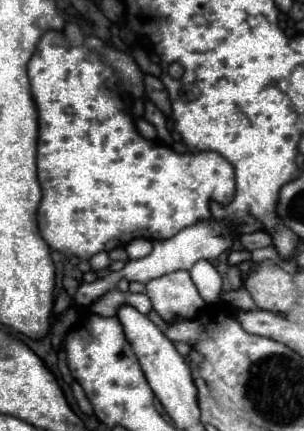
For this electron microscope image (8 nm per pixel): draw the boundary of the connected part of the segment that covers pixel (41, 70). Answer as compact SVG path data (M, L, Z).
M47 31L35 49L27 71L39 116L37 175L43 199L37 221L41 237L51 249L89 261L93 255L125 247L137 237L169 239L183 227L211 219L211 201L221 205L233 201L233 165L215 151L175 153L159 141L143 139L121 97L115 69L105 65L99 55L87 47L73 47L61 31Z

